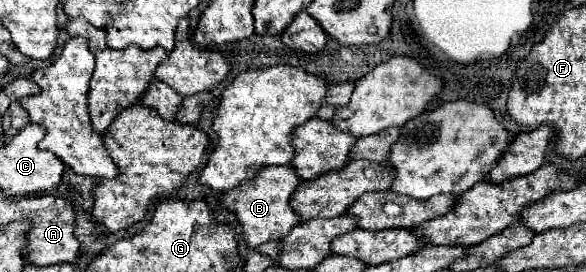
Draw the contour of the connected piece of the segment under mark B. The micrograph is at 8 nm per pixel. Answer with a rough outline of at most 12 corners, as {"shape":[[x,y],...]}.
{"shape":[[264,167],[224,193],[250,247],[302,223],[294,167]]}

